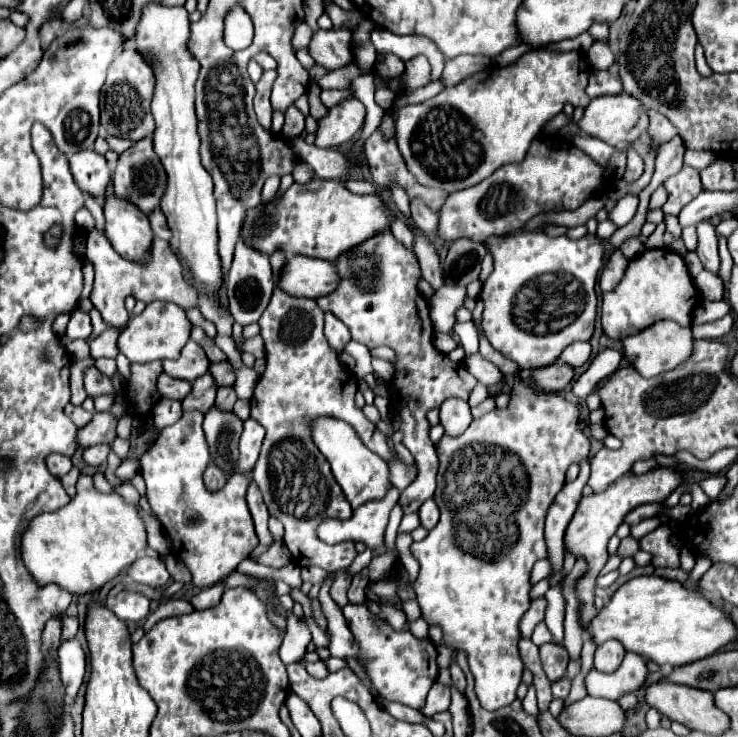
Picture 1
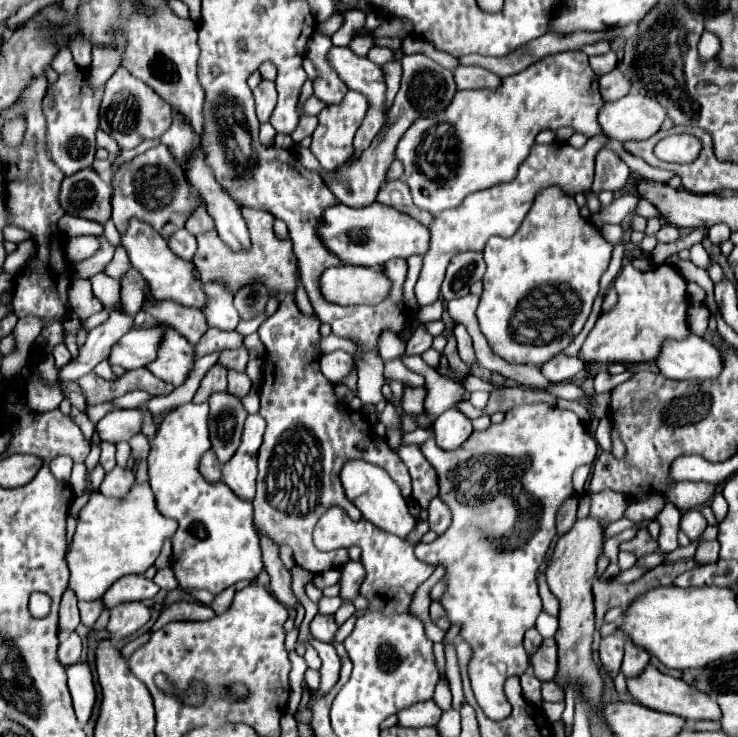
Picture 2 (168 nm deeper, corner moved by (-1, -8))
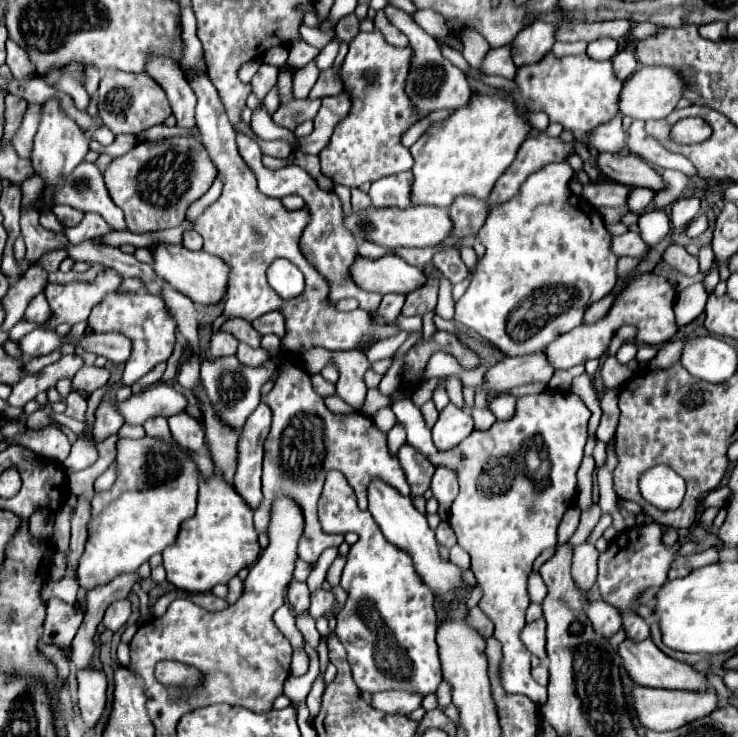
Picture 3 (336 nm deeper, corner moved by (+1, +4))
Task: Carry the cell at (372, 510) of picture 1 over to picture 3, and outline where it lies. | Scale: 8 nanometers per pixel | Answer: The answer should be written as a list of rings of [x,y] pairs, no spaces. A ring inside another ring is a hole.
[[[332,470],[326,474],[326,484],[318,502],[318,518],[326,534],[356,532],[360,536],[356,546],[350,548],[350,556],[346,560],[342,582],[340,582],[340,586],[348,592],[348,602],[342,608],[342,612],[336,614],[336,620],[338,620],[336,634],[348,650],[348,662],[350,662],[352,678],[358,686],[358,692],[374,694],[384,690],[406,690],[406,692],[420,692],[424,696],[436,692],[442,680],[442,670],[438,660],[438,646],[434,640],[436,638],[436,612],[432,608],[434,594],[418,576],[414,562],[410,560],[410,554],[390,544],[382,536],[370,512],[362,512],[356,506],[356,496],[348,486],[346,478],[342,476],[342,472],[338,470]]]

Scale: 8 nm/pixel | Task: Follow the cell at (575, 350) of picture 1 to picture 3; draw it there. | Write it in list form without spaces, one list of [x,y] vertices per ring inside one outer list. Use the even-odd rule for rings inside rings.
[[[544,352],[516,356],[516,358],[508,356],[502,362],[494,364],[486,370],[484,390],[506,392],[520,384],[548,382],[552,378],[552,374],[554,374],[554,368],[548,364],[548,358]]]

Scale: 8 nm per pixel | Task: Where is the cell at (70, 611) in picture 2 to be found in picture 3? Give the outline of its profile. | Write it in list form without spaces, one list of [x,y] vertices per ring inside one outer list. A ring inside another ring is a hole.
[[[78,498],[76,512],[72,518],[72,536],[70,536],[70,556],[68,556],[68,576],[74,576],[78,568],[78,560],[84,552],[84,542],[86,542],[86,524],[90,518],[90,502],[84,498]]]

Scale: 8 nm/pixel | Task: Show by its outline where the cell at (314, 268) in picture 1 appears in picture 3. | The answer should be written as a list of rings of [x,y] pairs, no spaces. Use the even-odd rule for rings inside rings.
[[[358,256],[350,266],[348,276],[366,292],[378,294],[408,294],[424,282],[422,270],[410,266],[400,256],[382,256],[382,258],[364,258]]]

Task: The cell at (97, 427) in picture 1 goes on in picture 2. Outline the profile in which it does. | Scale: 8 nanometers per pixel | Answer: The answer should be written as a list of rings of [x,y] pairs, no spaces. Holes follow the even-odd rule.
[[[116,408],[110,414],[106,414],[98,424],[98,438],[104,440],[130,440],[132,436],[136,436],[142,430],[142,412],[132,408],[132,410],[122,410]]]

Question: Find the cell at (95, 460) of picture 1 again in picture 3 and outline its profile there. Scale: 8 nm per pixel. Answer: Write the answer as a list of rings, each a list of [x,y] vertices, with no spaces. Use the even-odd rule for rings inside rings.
[[[116,400],[102,402],[96,410],[96,422],[94,422],[94,436],[98,442],[106,440],[112,434],[118,434],[122,428],[122,416],[116,412]]]

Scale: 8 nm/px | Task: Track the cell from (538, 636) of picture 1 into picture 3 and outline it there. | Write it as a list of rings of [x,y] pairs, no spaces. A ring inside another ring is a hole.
[[[532,574],[530,582],[528,582],[528,592],[530,592],[530,600],[536,604],[542,604],[542,600],[546,598],[546,584],[540,578],[540,574]]]

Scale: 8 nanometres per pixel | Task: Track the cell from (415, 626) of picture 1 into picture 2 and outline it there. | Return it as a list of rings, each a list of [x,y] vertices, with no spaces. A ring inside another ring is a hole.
[[[353,614],[338,630],[334,637],[334,643],[341,643],[345,638],[352,632],[354,628],[354,623],[357,620],[357,616]]]

